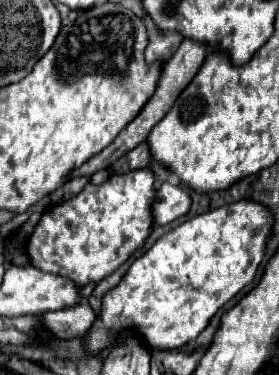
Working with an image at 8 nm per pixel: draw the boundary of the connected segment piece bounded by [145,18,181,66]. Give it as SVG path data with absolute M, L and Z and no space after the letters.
M145 18L145 26L147 26L147 32L149 32L149 44L145 48L145 62L151 66L153 62L167 62L173 52L179 48L181 44L181 36L179 32L171 32L171 34L161 34L153 20Z

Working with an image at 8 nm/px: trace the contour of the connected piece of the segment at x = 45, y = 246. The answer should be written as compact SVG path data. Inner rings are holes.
M133 170L111 176L107 182L95 186L87 184L75 198L51 206L43 212L25 248L33 266L65 276L77 286L99 282L113 274L123 262L139 250L151 232L151 204L155 198L151 170Z

